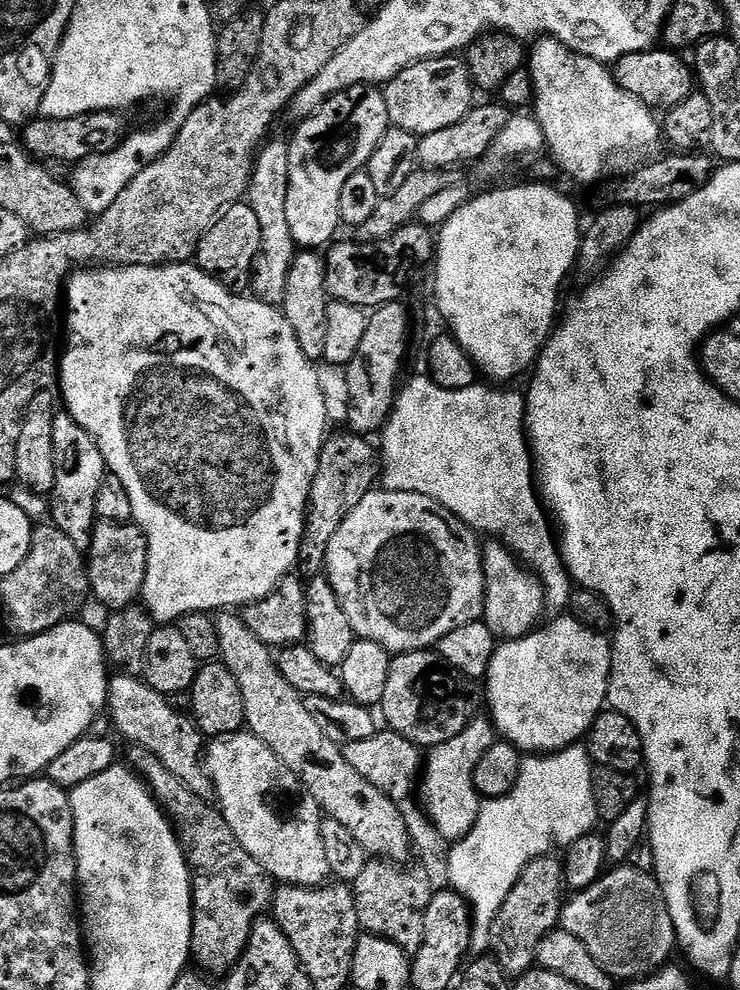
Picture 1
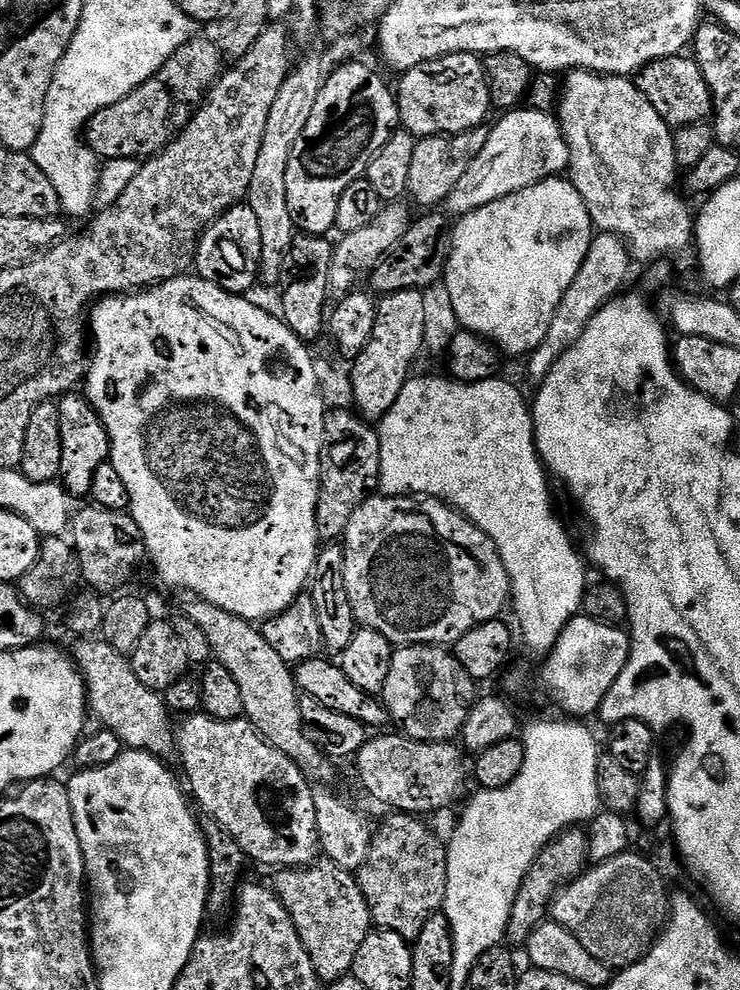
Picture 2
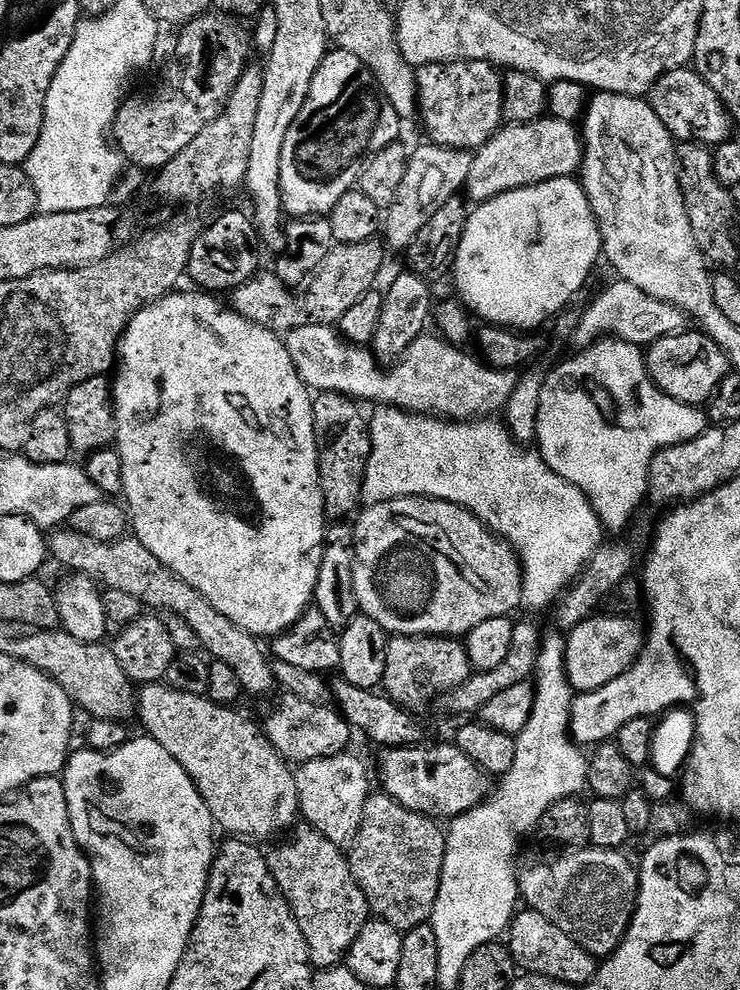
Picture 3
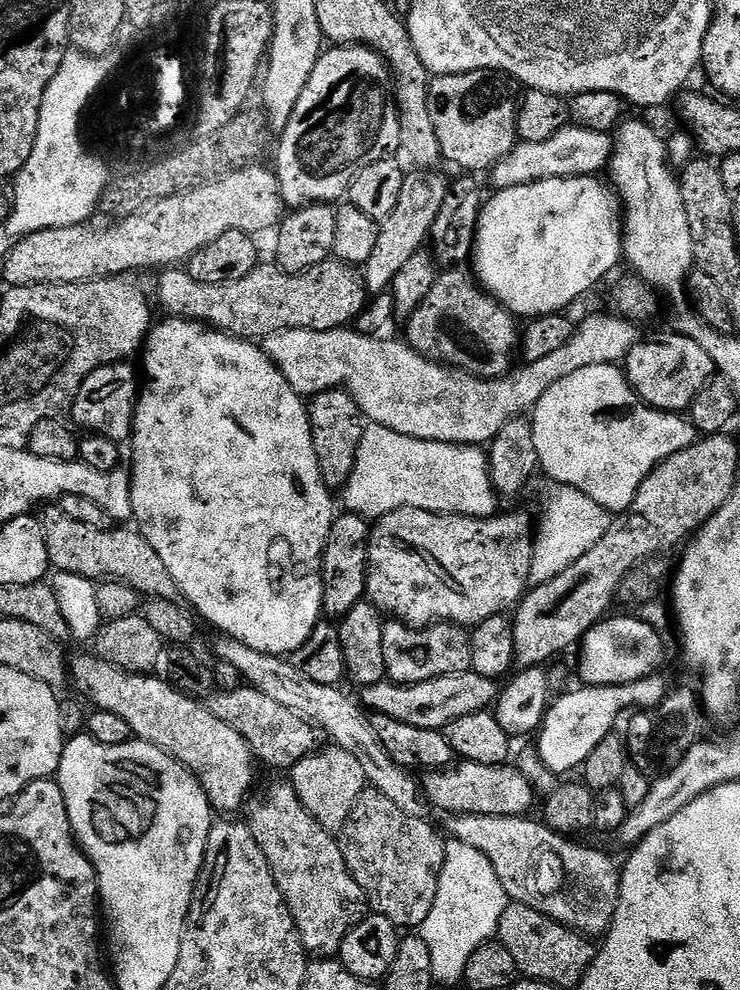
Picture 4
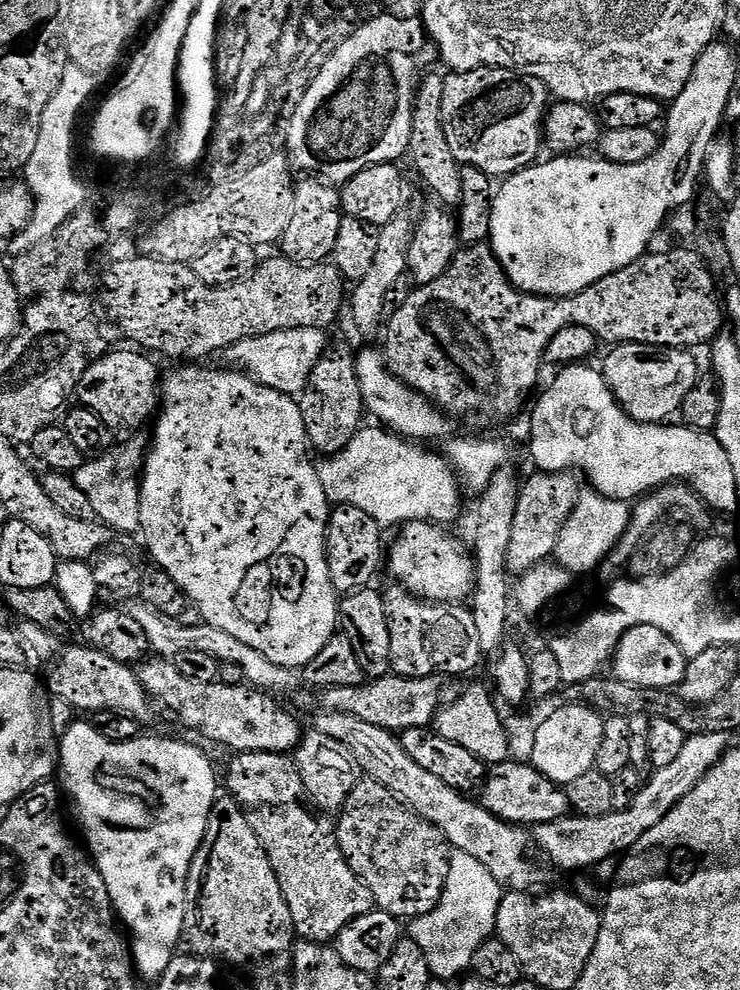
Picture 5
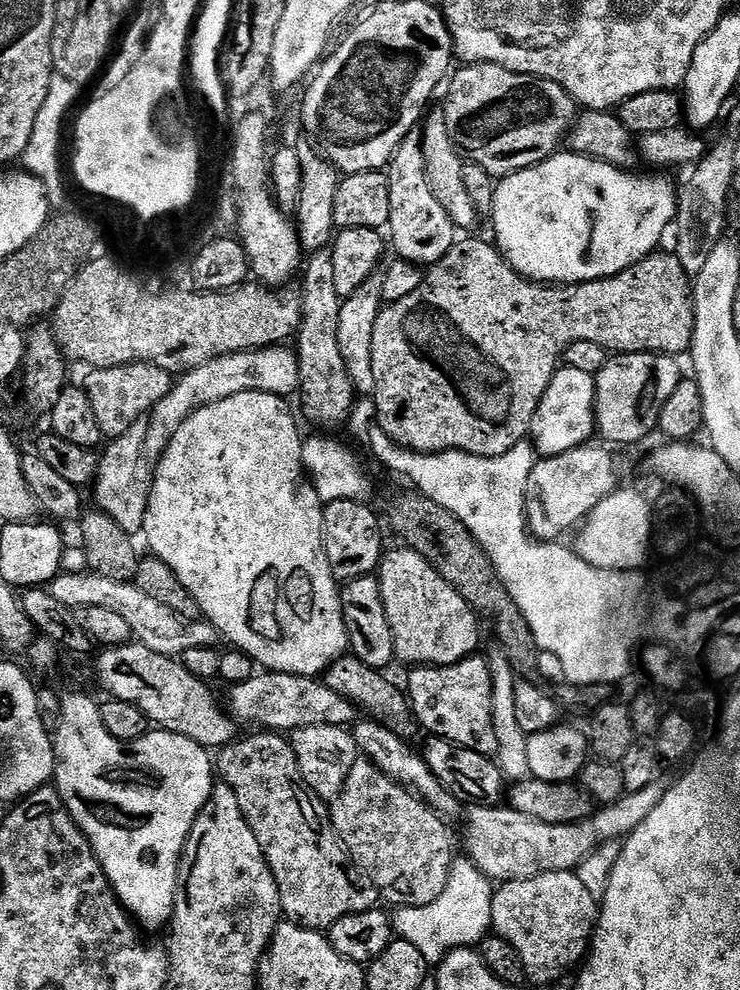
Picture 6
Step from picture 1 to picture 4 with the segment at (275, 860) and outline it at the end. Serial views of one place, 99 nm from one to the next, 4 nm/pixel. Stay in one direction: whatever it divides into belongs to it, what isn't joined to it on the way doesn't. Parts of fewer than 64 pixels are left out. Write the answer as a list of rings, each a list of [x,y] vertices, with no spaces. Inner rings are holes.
[[[95,654],[76,656],[73,660],[71,657],[70,660],[70,680],[76,683],[78,691],[88,695],[92,706],[110,710],[110,714],[118,714],[128,723],[135,739],[152,744],[178,761],[183,768],[189,768],[204,787],[204,793],[208,795],[208,801],[217,813],[236,814],[256,780],[257,756],[252,752],[246,738],[242,738],[242,734],[238,734],[234,726],[228,726],[226,722],[222,722],[222,718],[213,714],[207,703],[201,702],[195,696],[189,696],[187,692],[179,692],[167,679],[159,680],[158,677],[156,674],[127,672]]]

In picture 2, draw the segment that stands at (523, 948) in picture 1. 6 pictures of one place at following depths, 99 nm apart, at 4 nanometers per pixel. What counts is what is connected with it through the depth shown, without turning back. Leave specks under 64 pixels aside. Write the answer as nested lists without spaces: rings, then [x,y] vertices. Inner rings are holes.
[[[583,827],[567,828],[559,832],[554,839],[544,847],[534,858],[530,870],[526,870],[526,878],[514,898],[514,906],[510,910],[510,922],[506,940],[509,945],[527,945],[528,938],[533,929],[544,923],[550,916],[550,905],[557,892],[565,884],[571,884],[581,872],[589,867],[588,833]]]

